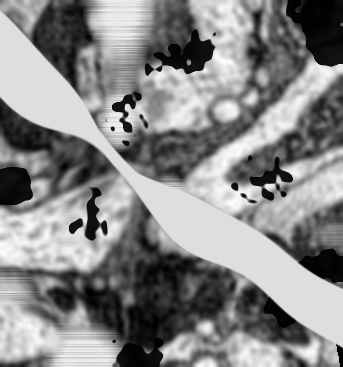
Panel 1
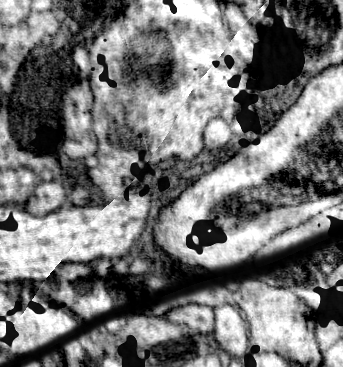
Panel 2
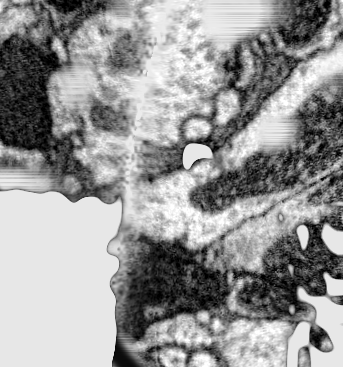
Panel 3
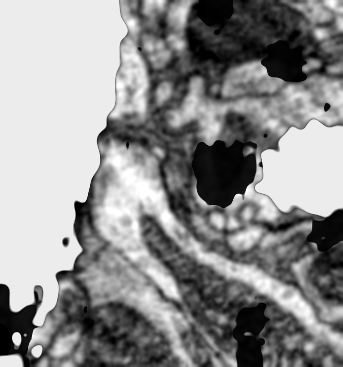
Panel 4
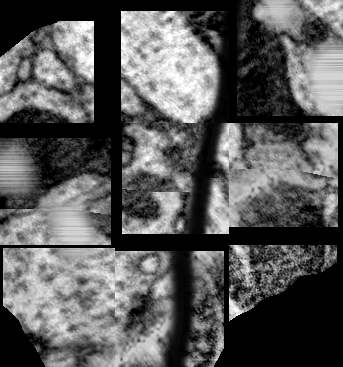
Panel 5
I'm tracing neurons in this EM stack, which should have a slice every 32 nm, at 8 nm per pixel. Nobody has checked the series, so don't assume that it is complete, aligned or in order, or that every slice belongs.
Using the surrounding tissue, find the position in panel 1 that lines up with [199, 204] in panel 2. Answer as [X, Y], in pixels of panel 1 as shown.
[216, 168]

